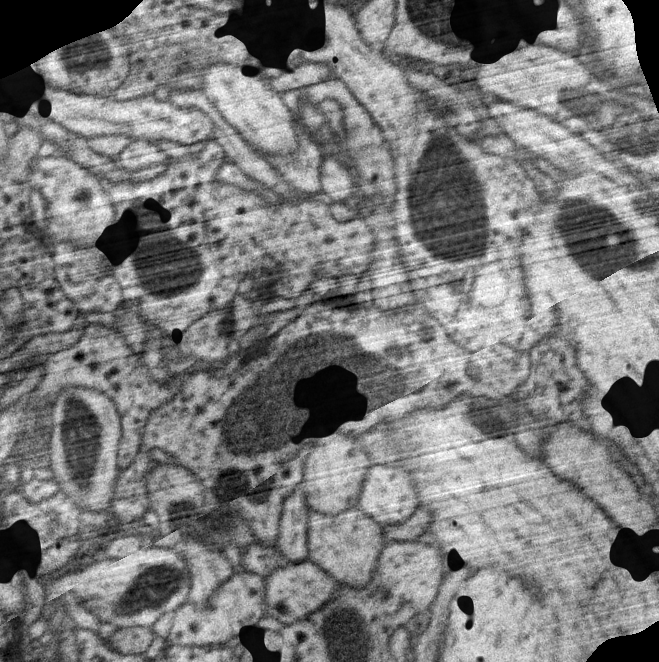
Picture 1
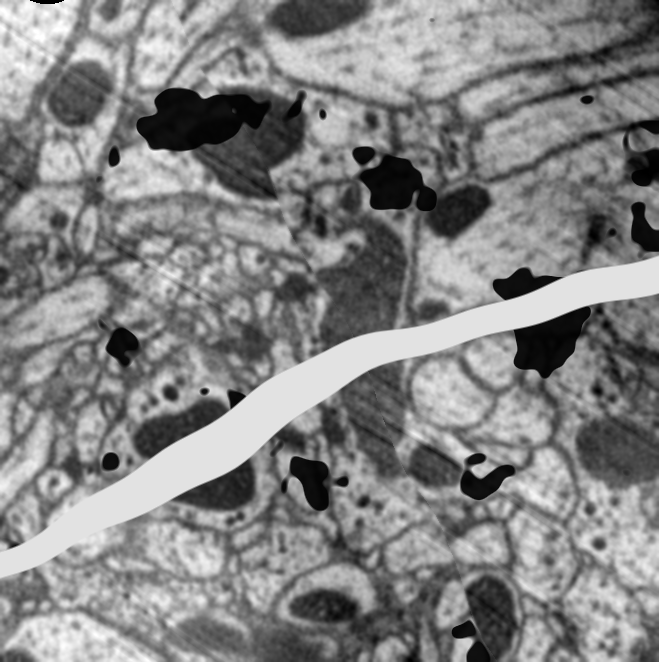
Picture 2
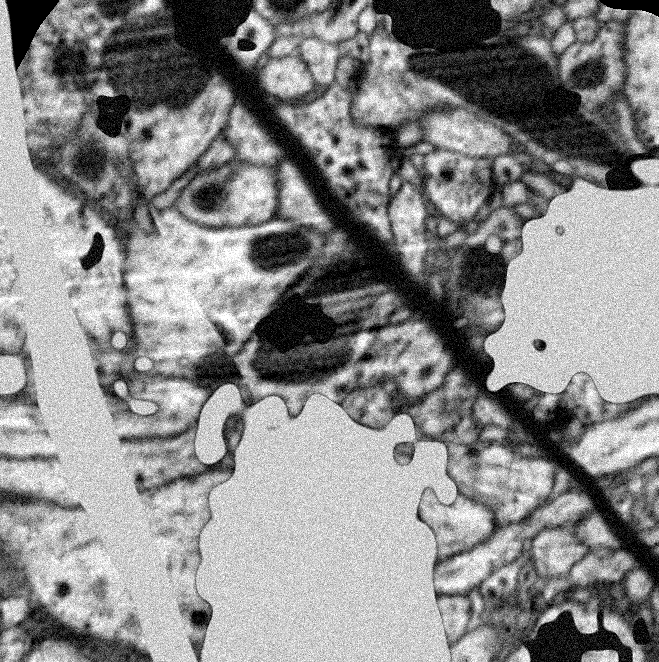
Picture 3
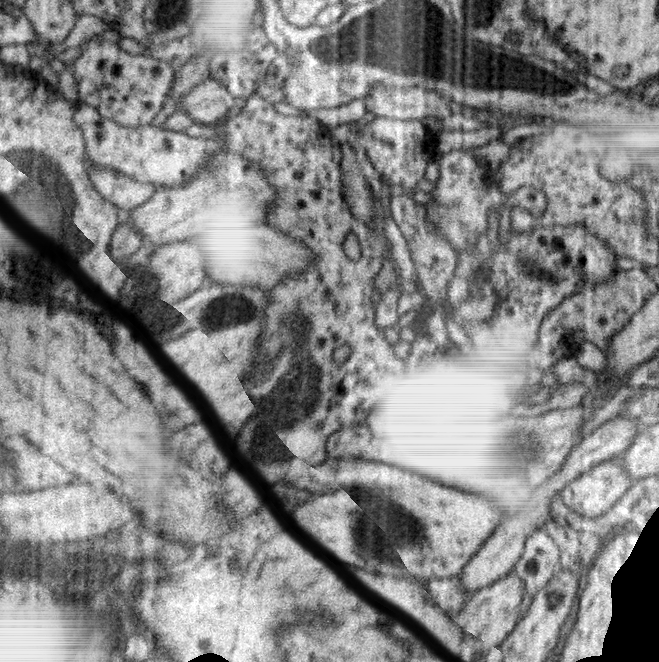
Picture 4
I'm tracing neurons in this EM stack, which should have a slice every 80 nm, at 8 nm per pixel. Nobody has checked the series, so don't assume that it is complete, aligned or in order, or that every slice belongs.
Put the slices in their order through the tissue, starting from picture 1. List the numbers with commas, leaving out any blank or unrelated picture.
1, 2, 3, 4

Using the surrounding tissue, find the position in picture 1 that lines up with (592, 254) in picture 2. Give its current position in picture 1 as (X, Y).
(494, 561)

